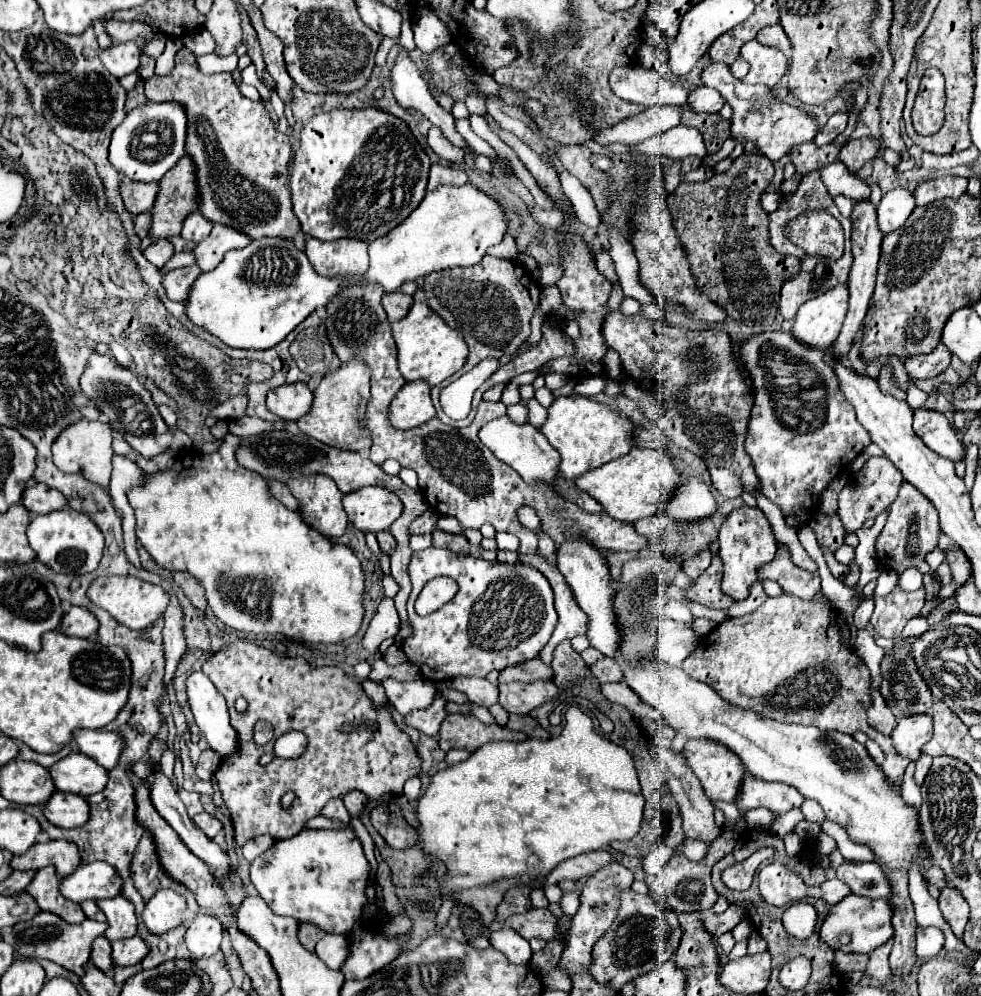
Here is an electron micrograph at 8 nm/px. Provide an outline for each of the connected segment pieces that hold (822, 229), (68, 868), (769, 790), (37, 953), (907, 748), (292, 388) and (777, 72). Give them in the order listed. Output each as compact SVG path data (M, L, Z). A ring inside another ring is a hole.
M825 208L805 210L785 226L785 236L806 254L841 258L843 228Z
M49 840L45 844L33 844L25 854L15 856L11 866L13 870L39 870L53 864L61 878L73 874L81 866L81 854L75 842L67 840Z
M745 774L745 786L741 786L741 802L737 802L737 808L741 812L747 812L751 808L763 806L769 808L773 814L785 814L789 810L801 808L803 800L805 798L797 794L793 786L779 782L763 782Z
M43 912L43 914L37 914L37 918L31 918L27 922L19 922L17 926L9 926L1 930L1 936L7 944L13 946L17 956L21 954L23 958L45 958L45 960L51 960L75 972L77 976L83 976L85 964L91 960L91 944L105 930L107 926L95 920L85 920L81 924L69 924L53 912Z
M915 714L915 716L901 718L897 728L891 734L895 750L899 754L905 754L911 762L919 758L923 744L927 744L931 736L933 736L933 716L931 714Z
M305 382L281 384L267 394L267 408L283 420L297 420L309 412L313 392Z
M757 40L747 42L741 48L741 56L751 64L751 70L745 78L741 78L743 84L765 84L775 86L779 78L787 70L787 58L783 52L763 46Z

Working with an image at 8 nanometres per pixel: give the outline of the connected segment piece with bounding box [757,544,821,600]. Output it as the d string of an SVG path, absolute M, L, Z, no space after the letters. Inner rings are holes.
M779 544L777 554L771 562L767 562L765 566L757 568L757 576L759 580L775 580L781 584L781 588L793 596L799 598L813 598L817 594L817 590L821 590L821 580L817 572L807 572L803 568L797 568L791 562L791 552L787 548L787 544Z

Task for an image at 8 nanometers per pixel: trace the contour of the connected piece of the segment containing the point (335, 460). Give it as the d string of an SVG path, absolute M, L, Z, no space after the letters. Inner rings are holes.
M277 430L277 432L265 432L265 434L259 434L259 436L249 436L249 438L243 438L243 444L241 448L237 450L237 462L249 470L255 470L259 472L265 480L271 480L271 478L277 478L281 482L287 482L289 478L297 478L297 476L305 476L305 474L313 474L313 472L319 472L319 474L327 474L335 480L335 484L339 486L339 490L343 494L347 492L355 492L363 486L383 486L383 488L389 488L393 490L401 502L405 504L405 510L401 514L399 520L395 520L389 528L389 532L397 538L399 546L397 550L391 554L391 576L395 578L395 582L399 584L399 592L395 596L395 608L399 612L399 618L401 622L407 622L407 610L405 610L405 604L407 604L407 598L411 594L411 582L409 582L409 574L407 574L407 566L409 566L409 560L411 560L411 550L407 546L409 542L409 522L413 522L413 518L417 518L417 514L423 514L425 508L427 508L427 502L423 500L423 496L419 492L415 492L413 488L409 488L407 484L403 484L403 480L399 476L389 476L383 472L381 466L373 464L365 454L361 452L349 452L349 450L337 450L337 448L331 448L327 444L321 444L319 440L313 440L309 438L307 434L295 434L295 432L289 432L289 430Z

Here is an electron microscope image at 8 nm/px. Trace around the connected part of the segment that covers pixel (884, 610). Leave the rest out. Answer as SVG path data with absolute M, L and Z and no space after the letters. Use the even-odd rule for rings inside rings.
M899 586L885 598L875 598L875 612L871 624L877 634L885 638L899 638L903 626L915 618L925 604L925 592L905 592Z

